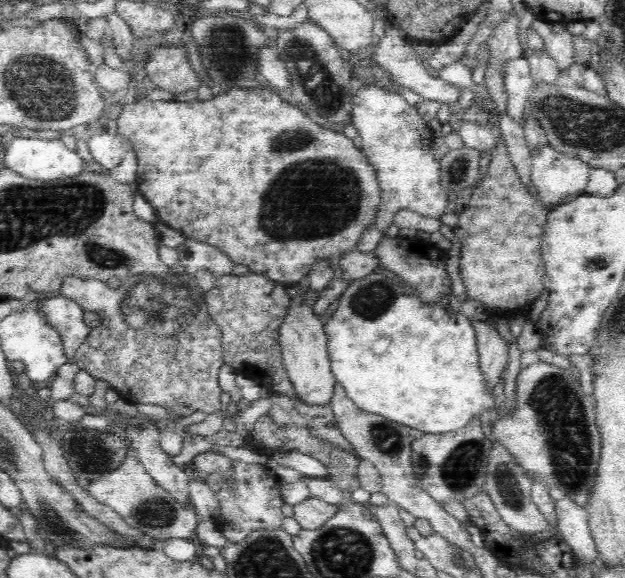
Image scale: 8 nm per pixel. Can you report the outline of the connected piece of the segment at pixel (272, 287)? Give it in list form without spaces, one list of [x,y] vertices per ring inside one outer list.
[[[254,271],[246,277],[221,274],[214,287],[204,294],[208,311],[222,332],[224,364],[233,367],[238,374],[256,375],[260,379],[264,375],[264,381],[266,377],[270,379],[272,391],[295,397],[295,388],[283,368],[279,343],[280,325],[284,321],[290,299],[286,295],[284,283]]]

